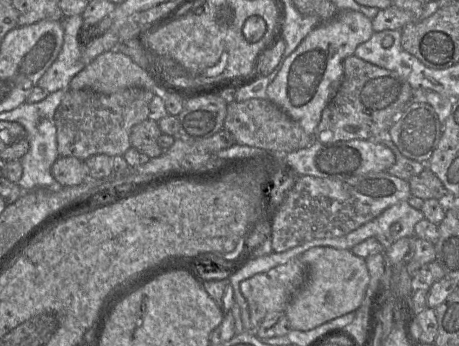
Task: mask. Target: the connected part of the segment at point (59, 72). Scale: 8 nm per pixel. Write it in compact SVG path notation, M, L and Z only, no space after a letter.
M82 16L63 17L61 23L64 29L62 49L38 82L38 86L48 93L67 90L72 78L85 67L79 42L79 32L83 26Z

